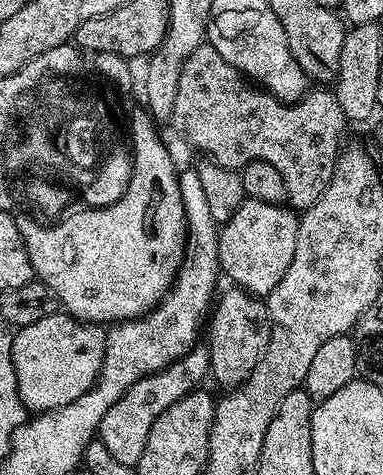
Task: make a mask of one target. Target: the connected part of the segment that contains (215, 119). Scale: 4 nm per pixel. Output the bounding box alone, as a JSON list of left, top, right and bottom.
[171,43,347,211]

